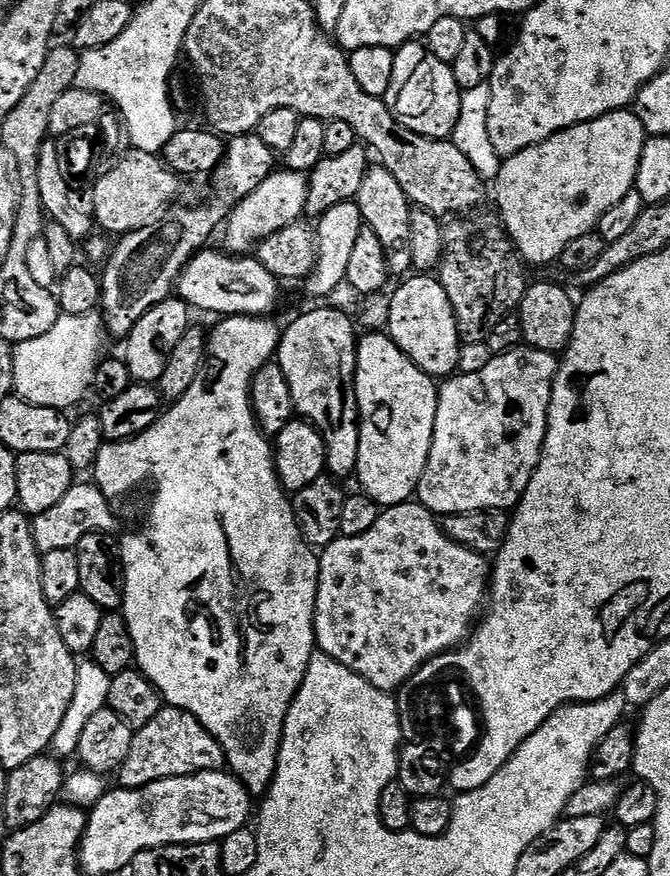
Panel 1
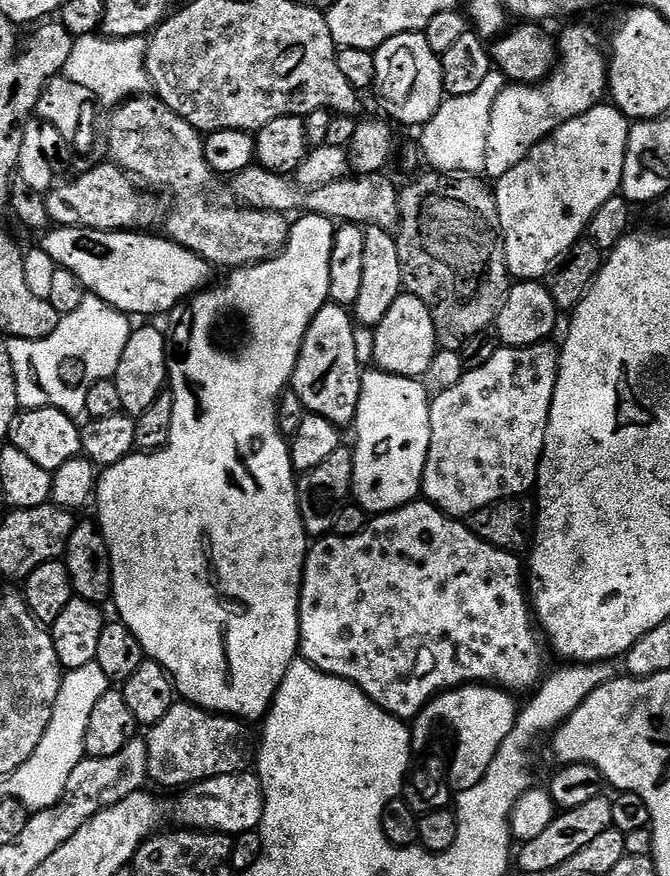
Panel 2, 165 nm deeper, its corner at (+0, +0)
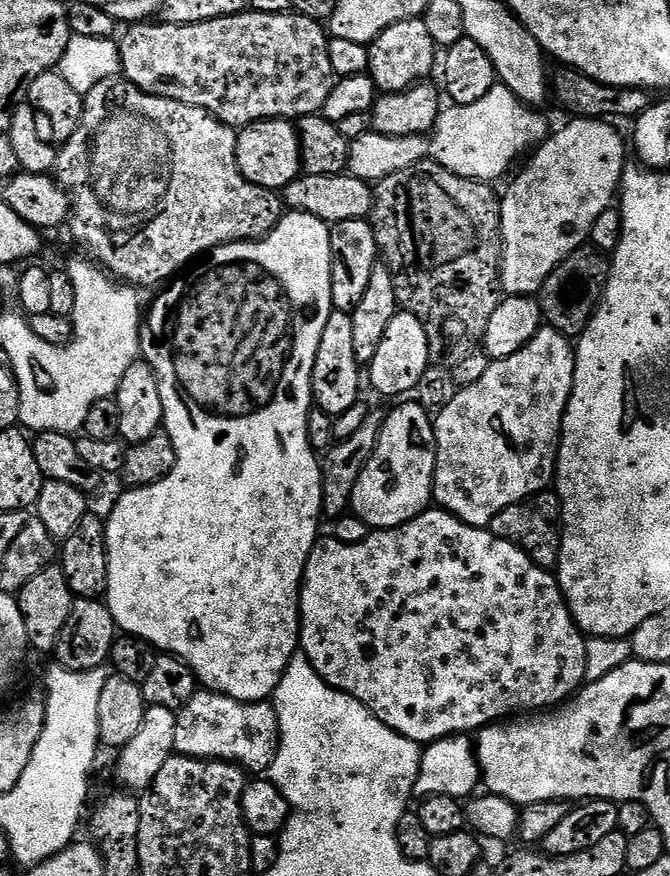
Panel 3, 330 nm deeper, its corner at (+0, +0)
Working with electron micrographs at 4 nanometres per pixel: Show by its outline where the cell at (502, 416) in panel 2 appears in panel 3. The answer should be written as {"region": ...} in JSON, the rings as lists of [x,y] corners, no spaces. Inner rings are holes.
{"region":[[[542,326],[534,334],[534,338],[518,354],[510,354],[505,360],[493,360],[488,369],[478,382],[468,385],[457,391],[456,397],[441,412],[435,413],[434,427],[436,429],[436,469],[432,479],[432,499],[439,507],[451,516],[457,516],[462,522],[466,522],[475,528],[488,528],[493,518],[506,506],[516,504],[520,500],[526,500],[538,492],[543,492],[553,483],[556,475],[556,450],[560,446],[560,427],[564,421],[564,411],[568,408],[568,399],[572,393],[574,370],[576,369],[576,354],[574,344],[569,337],[564,336],[558,330]]]}

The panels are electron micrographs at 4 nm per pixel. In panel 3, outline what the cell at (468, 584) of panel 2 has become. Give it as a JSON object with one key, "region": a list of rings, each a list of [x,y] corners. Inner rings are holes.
{"region":[[[439,506],[429,507],[401,528],[369,531],[366,539],[357,544],[317,539],[304,567],[304,583],[300,586],[299,647],[331,688],[346,692],[365,704],[383,724],[390,726],[390,730],[410,738],[417,746],[427,746],[447,736],[476,734],[481,728],[505,718],[536,714],[565,703],[585,683],[585,639],[585,633],[577,628],[559,583],[549,569],[539,568],[521,548],[498,538],[488,528],[470,526]]]}

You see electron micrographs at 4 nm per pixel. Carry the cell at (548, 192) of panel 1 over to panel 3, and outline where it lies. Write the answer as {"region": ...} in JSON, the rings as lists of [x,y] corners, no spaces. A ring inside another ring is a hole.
{"region":[[[572,118],[565,128],[551,133],[531,153],[532,161],[516,176],[516,181],[500,200],[500,283],[509,296],[532,296],[543,288],[546,278],[572,252],[585,247],[598,214],[613,207],[626,171],[624,140],[607,119]]]}

